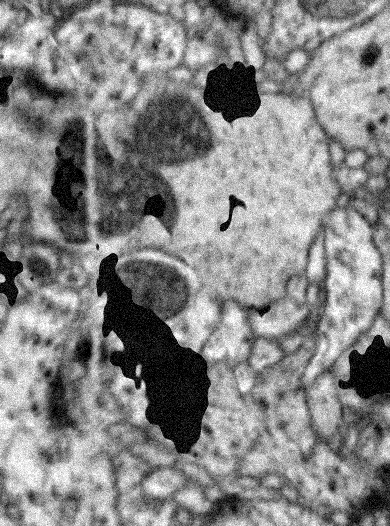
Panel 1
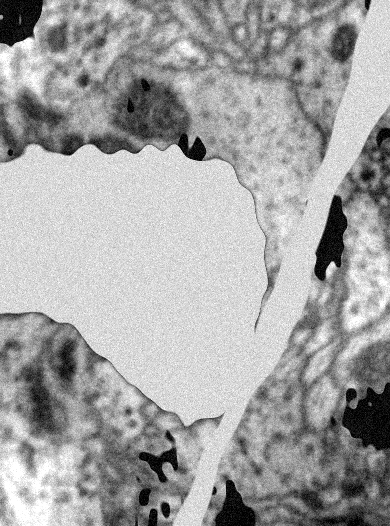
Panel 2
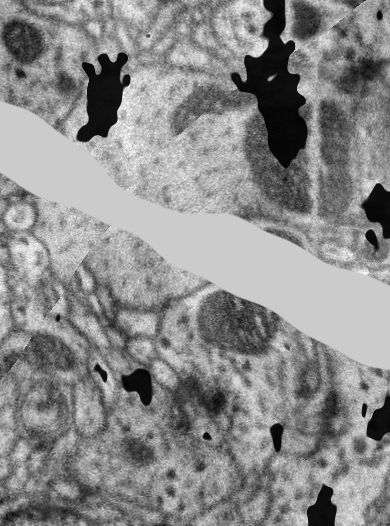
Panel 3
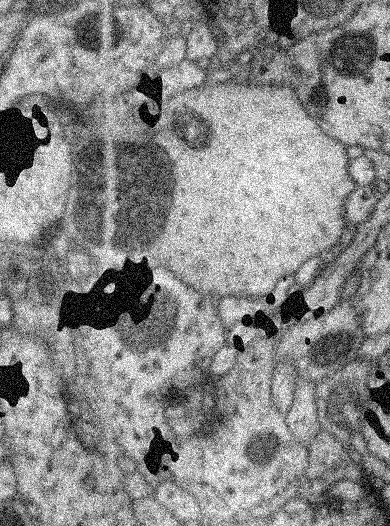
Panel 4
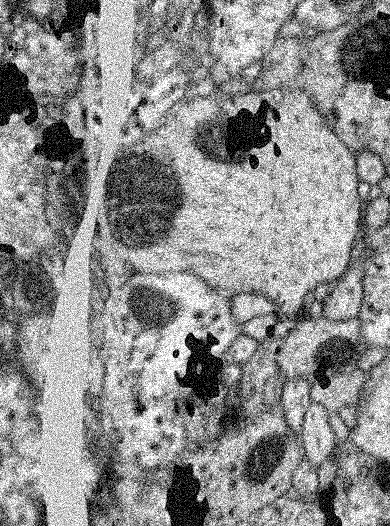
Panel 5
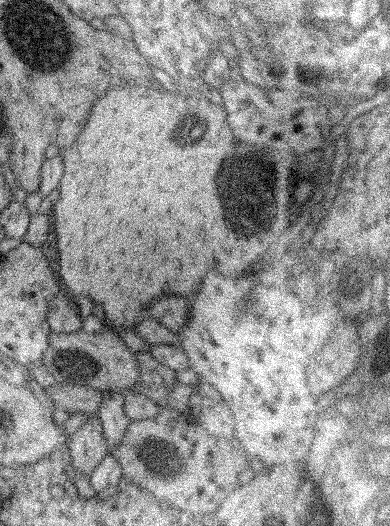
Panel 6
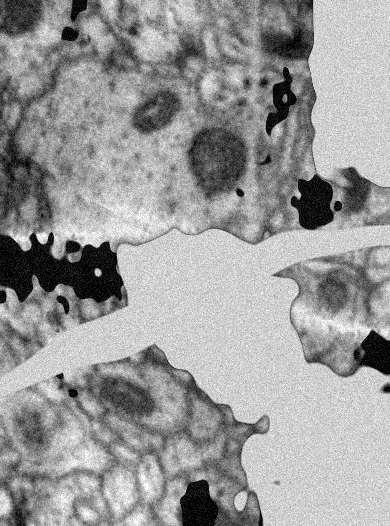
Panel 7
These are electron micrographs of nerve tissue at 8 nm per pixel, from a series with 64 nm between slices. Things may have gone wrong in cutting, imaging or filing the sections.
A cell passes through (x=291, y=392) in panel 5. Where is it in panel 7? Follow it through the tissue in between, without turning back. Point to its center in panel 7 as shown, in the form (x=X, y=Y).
(x=151, y=477)

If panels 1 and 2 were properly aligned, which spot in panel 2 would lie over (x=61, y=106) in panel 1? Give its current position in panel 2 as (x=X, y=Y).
(x=57, y=125)

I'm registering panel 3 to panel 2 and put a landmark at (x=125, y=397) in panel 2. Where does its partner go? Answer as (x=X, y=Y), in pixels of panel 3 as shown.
(x=246, y=410)

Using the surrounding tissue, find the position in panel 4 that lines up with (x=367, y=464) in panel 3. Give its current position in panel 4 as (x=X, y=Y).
(x=38, y=461)

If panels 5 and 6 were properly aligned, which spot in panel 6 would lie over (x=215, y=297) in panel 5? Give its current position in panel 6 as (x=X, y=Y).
(x=192, y=299)

